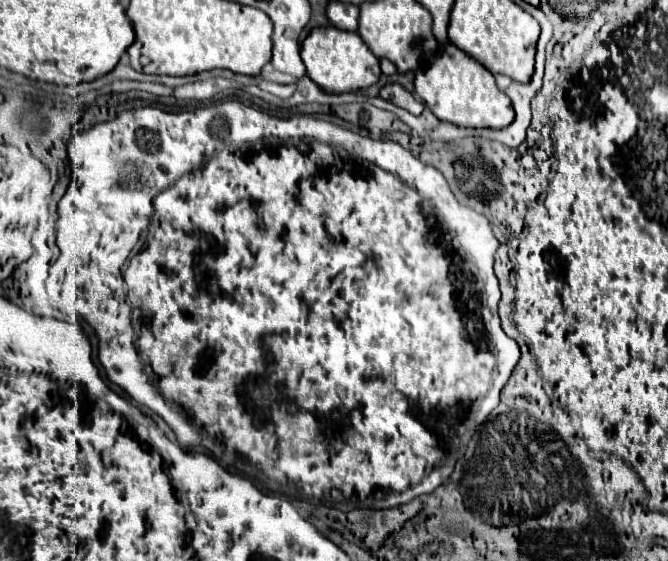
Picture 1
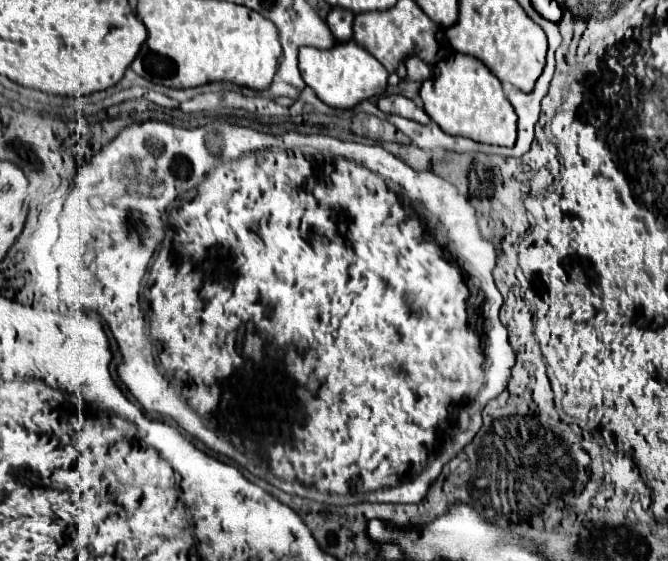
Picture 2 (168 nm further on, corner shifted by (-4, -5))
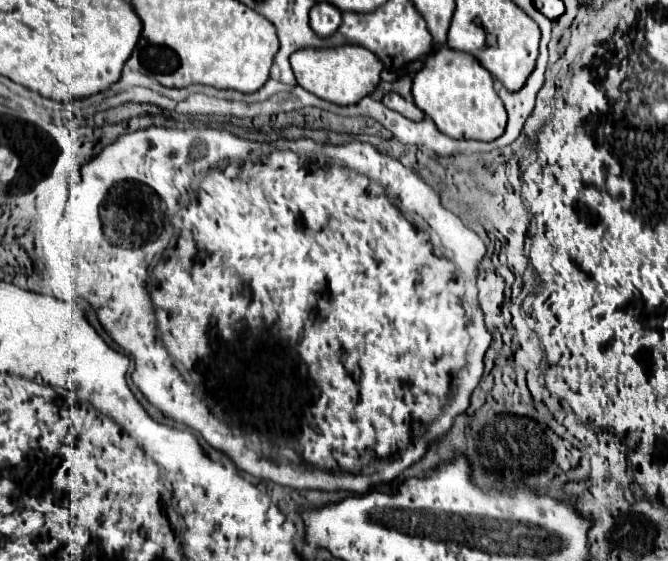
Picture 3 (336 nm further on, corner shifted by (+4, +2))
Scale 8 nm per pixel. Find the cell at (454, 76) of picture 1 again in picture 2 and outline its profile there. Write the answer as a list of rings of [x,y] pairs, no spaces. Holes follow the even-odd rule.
[[[452,53],[434,65],[432,77],[420,87],[420,99],[428,115],[450,135],[462,135],[488,145],[504,147],[512,147],[516,141],[518,115],[514,107],[502,93],[498,77],[472,55]]]

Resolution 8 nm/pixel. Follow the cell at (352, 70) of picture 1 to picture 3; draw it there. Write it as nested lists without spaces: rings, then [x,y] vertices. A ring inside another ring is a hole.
[[[344,44],[340,48],[302,48],[290,56],[290,64],[304,90],[338,106],[350,106],[360,102],[364,96],[370,96],[376,90],[384,68],[378,56],[354,44]]]

